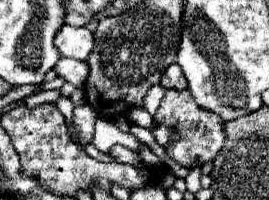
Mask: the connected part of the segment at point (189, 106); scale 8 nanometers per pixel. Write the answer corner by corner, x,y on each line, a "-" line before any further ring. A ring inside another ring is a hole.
169,88
153,118
155,118
155,126
151,128
151,132
159,146
169,146
169,130
171,128
177,128
181,132
181,140
173,148
165,148
167,154
181,166
191,168
197,164
211,162
225,144
225,122
219,116
213,116
213,112
199,108
189,90

